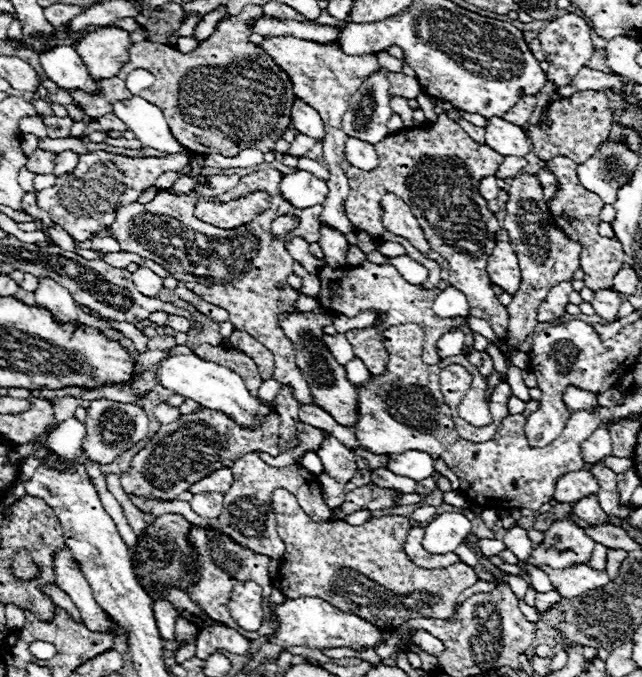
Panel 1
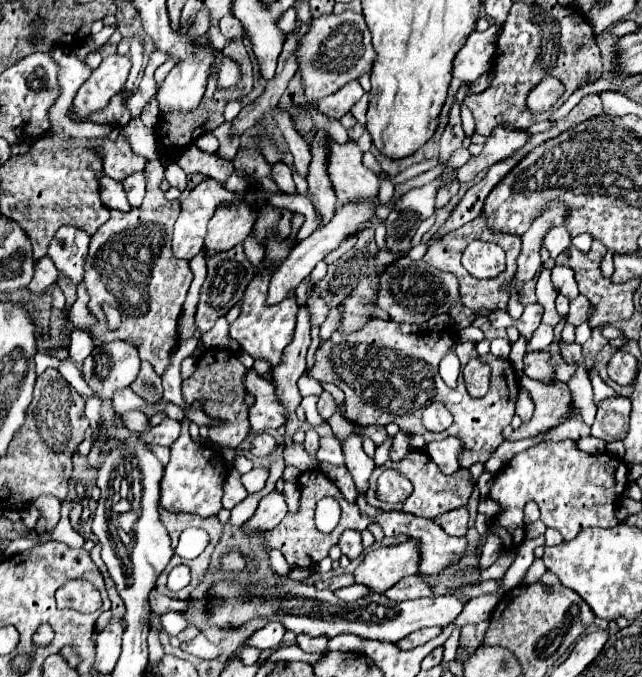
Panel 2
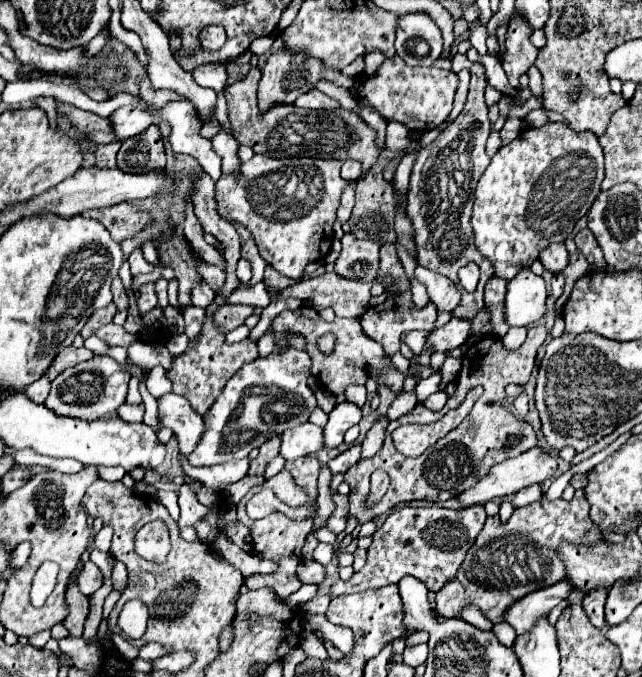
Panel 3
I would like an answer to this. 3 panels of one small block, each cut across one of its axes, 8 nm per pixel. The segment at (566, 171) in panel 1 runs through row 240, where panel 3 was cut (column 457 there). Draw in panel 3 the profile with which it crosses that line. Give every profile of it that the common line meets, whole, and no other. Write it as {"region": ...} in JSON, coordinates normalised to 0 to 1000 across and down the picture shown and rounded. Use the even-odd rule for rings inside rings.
{"region":[[[872,736],[857,742],[857,759],[844,742],[829,742],[801,753],[788,774],[779,774],[776,762],[760,765],[738,801],[738,809],[729,815],[723,833],[717,836],[713,854],[698,860],[679,877],[682,907],[688,913],[717,913],[720,898],[738,892],[766,922],[776,922],[782,919],[785,898],[791,898],[798,886],[810,886],[810,880],[819,880],[835,869],[850,869],[879,857],[879,836],[866,821],[869,804],[875,798],[894,804],[938,798],[935,783],[916,762],[916,750],[919,747],[913,736],[891,736],[888,742]]]}

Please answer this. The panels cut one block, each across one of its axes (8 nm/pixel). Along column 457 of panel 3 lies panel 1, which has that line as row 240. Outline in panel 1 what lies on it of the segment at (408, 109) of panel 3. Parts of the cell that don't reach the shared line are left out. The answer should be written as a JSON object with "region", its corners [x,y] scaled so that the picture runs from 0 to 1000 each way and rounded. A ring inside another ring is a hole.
{"region":[[[162,222],[153,225],[140,225],[140,227],[128,227],[121,233],[121,245],[87,263],[87,272],[72,278],[72,281],[59,281],[59,304],[65,310],[75,313],[75,319],[90,328],[118,357],[134,357],[140,355],[150,343],[159,343],[165,337],[174,334],[184,307],[190,307],[193,301],[202,298],[215,298],[215,290],[240,275],[243,263],[252,254],[280,254],[287,245],[296,242],[296,230],[293,227],[259,227],[255,233],[215,233],[215,263],[199,263],[193,254],[187,254],[187,239],[190,230],[187,227],[171,227]]]}

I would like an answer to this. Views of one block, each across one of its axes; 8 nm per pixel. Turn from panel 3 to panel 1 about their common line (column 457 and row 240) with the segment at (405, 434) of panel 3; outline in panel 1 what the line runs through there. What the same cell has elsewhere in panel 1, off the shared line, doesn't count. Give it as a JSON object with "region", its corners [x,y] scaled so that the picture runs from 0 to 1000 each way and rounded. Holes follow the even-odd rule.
{"region":[[[601,287],[595,292],[595,307],[598,307],[595,331],[607,343],[636,352],[645,366],[651,366],[667,381],[685,390],[688,411],[698,411],[698,387],[667,363],[667,357],[660,352],[660,340],[654,337],[648,319],[642,319],[642,310],[636,307],[636,301],[629,301],[617,287]]]}

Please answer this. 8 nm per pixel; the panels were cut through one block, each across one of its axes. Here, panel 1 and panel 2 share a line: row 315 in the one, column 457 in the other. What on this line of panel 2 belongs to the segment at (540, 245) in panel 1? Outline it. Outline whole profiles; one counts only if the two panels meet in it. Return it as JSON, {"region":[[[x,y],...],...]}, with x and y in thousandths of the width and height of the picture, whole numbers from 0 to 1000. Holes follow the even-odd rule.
{"region":[[[720,747],[720,750],[710,750],[704,756],[692,756],[685,765],[679,765],[679,771],[701,792],[726,792],[726,786],[729,786],[729,753]]]}

